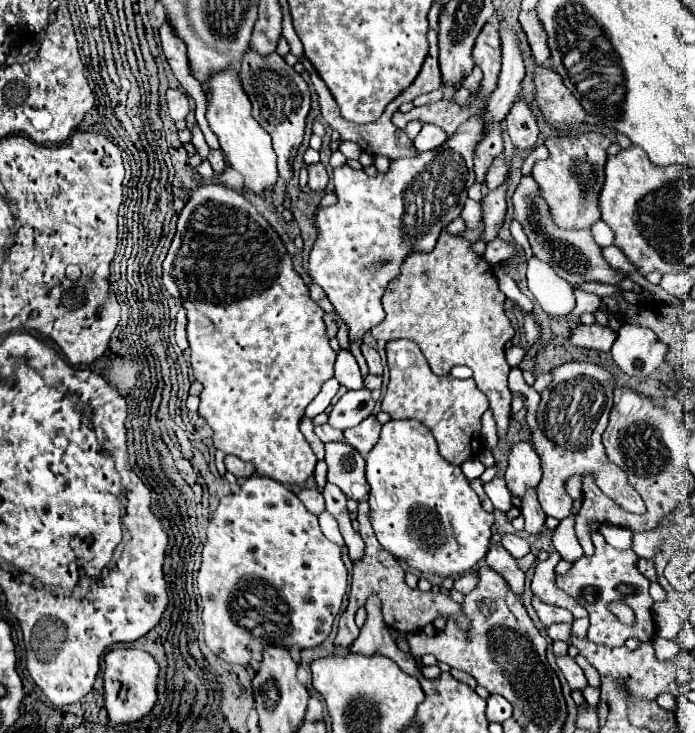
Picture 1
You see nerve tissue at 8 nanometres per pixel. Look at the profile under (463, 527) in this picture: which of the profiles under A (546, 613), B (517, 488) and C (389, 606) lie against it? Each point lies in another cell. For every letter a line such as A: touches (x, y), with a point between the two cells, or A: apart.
A: apart
B: apart
C: touches (375, 534)

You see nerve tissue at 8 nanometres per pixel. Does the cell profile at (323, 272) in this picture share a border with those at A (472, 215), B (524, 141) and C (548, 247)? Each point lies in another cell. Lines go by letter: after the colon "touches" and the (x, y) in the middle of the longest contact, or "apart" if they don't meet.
A: touches (463, 206)
B: touches (509, 110)
C: apart

